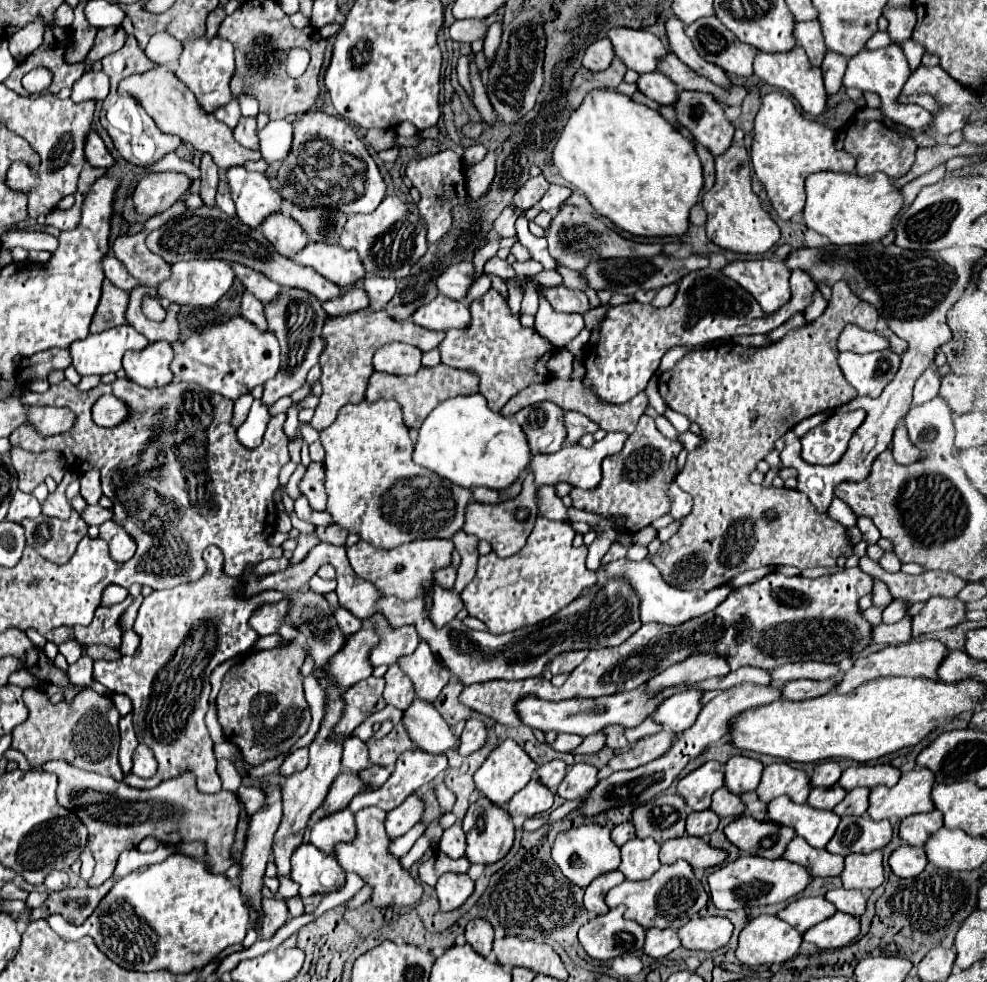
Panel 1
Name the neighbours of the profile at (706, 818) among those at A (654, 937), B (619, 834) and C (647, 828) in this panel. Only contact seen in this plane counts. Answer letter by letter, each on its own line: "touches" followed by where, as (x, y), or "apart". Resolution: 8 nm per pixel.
A: apart
B: apart
C: touches (685, 823)

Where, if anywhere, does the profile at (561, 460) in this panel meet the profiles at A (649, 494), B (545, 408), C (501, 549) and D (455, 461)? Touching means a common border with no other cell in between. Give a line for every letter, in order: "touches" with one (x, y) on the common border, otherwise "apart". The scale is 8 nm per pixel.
A: touches (601, 469)
B: touches (549, 453)
C: touches (532, 479)
D: touches (529, 462)

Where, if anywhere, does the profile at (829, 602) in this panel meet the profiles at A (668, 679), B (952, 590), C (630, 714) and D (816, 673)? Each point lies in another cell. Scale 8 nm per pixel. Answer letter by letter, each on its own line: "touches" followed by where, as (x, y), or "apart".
A: touches (689, 656)
B: touches (865, 572)
C: touches (568, 698)
D: touches (804, 660)

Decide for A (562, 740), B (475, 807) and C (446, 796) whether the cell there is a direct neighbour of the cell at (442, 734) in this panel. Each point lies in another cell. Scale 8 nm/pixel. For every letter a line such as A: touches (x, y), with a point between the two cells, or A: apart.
A: apart
B: apart
C: apart

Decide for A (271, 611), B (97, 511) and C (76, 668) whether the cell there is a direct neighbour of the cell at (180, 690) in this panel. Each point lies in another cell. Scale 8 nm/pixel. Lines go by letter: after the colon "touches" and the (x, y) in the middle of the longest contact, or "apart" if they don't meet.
A: touches (255, 609)
B: apart
C: touches (92, 670)

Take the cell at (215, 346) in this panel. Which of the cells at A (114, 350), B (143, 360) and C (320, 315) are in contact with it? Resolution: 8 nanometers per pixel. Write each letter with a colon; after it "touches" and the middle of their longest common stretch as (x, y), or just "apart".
A: apart
B: touches (170, 364)
C: touches (280, 355)

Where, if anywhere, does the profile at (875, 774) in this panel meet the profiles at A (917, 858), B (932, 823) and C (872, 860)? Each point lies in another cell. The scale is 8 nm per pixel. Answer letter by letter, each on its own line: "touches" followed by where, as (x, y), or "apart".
A: apart
B: apart
C: apart

